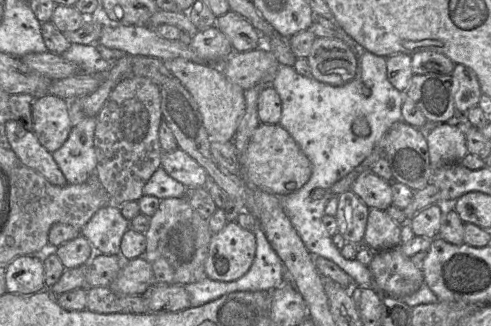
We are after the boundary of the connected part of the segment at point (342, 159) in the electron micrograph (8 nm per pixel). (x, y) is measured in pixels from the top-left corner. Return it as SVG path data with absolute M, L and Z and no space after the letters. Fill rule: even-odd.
M341 27L338 31L357 60L356 75L351 81L342 86L332 86L300 75L293 66L280 64L271 83L282 101L279 124L294 138L312 164L309 181L299 190L279 197L284 212L313 256L333 261L353 278L357 286L376 288L367 266L357 259L348 260L341 255L322 217L326 203L334 196L330 190L332 185L368 157L390 127L402 120L405 92L397 90L388 80L385 57L364 49ZM365 84L371 89L369 97L361 94L361 87Z

